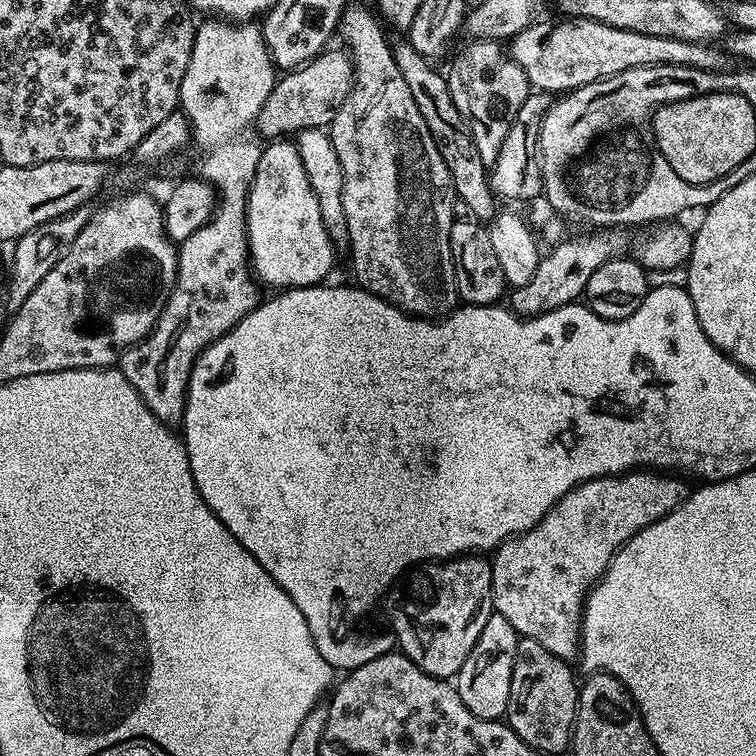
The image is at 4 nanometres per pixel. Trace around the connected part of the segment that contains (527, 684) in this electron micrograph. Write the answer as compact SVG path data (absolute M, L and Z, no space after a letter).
M521 638L516 647L516 665L510 682L510 702L506 713L506 723L514 729L518 738L531 748L536 748L541 754L560 752L569 747L572 742L572 728L576 725L576 697L578 695L578 679L572 673L573 665L567 660L558 658L558 654L550 654L546 646L533 640Z

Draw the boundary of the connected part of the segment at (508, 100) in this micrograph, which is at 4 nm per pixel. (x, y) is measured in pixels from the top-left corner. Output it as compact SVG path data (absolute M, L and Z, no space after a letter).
M473 39L467 43L446 68L450 98L454 98L454 106L458 106L458 114L464 120L474 146L478 146L482 162L491 166L500 157L502 142L506 142L506 134L515 122L518 110L522 110L522 102L526 102L530 85L526 74L522 74L522 66L514 62L503 43Z

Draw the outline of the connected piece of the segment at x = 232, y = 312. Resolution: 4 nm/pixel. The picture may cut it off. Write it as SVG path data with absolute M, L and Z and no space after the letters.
M208 18L203 25L202 23L196 29L196 37L194 38L194 46L192 47L192 57L190 58L190 66L186 66L186 74L182 74L182 86L180 87L180 103L179 111L183 112L188 120L189 126L192 128L191 143L196 144L196 148L200 151L200 161L197 162L196 168L199 179L205 180L207 184L211 184L216 190L218 197L216 202L216 210L213 212L210 222L206 222L206 226L202 226L202 230L194 230L194 234L190 234L190 238L179 241L176 261L178 262L178 270L176 271L176 284L172 288L170 298L166 302L166 306L162 310L162 314L158 318L158 322L152 327L151 332L139 340L131 348L124 349L123 354L118 361L118 367L122 374L126 374L126 382L130 382L130 386L134 386L134 390L138 390L138 394L142 398L142 402L146 402L146 406L151 410L158 419L165 422L179 421L184 415L184 400L188 396L188 383L190 382L190 374L196 359L200 357L206 350L206 346L210 346L218 338L222 338L234 326L238 326L238 322L242 322L242 318L246 318L246 314L250 314L250 310L254 310L256 305L262 299L261 285L257 283L250 271L250 261L248 259L248 227L246 226L246 206L248 205L248 191L254 182L254 174L258 170L258 162L262 151L261 145L256 145L254 141L248 137L248 128L255 125L256 116L262 110L262 106L268 100L268 96L272 92L273 86L278 79L278 70L272 62L272 58L268 53L268 47L264 42L264 34L261 25L256 22L225 22L220 18Z

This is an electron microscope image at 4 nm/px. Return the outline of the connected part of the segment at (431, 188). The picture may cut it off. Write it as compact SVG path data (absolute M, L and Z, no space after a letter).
M349 3L340 18L338 29L339 39L344 39L343 47L352 57L354 73L350 94L346 98L346 102L342 102L338 114L330 125L334 150L338 153L338 162L342 162L342 210L346 210L346 226L348 227L346 244L347 247L352 247L352 268L356 271L355 283L359 287L365 288L370 294L374 294L394 306L398 306L402 311L409 312L411 316L439 318L447 316L448 313L455 310L460 300L460 291L456 289L454 258L450 254L450 230L454 219L452 208L458 202L458 197L452 185L450 170L446 170L446 162L442 162L442 154L438 154L438 146L422 118L422 113L418 111L418 102L414 102L409 88L406 87L406 78L402 78L402 74L398 70L398 62L394 62L393 45L388 44L387 38L384 37L385 25L378 19L377 13L371 7L369 8L364 4Z

